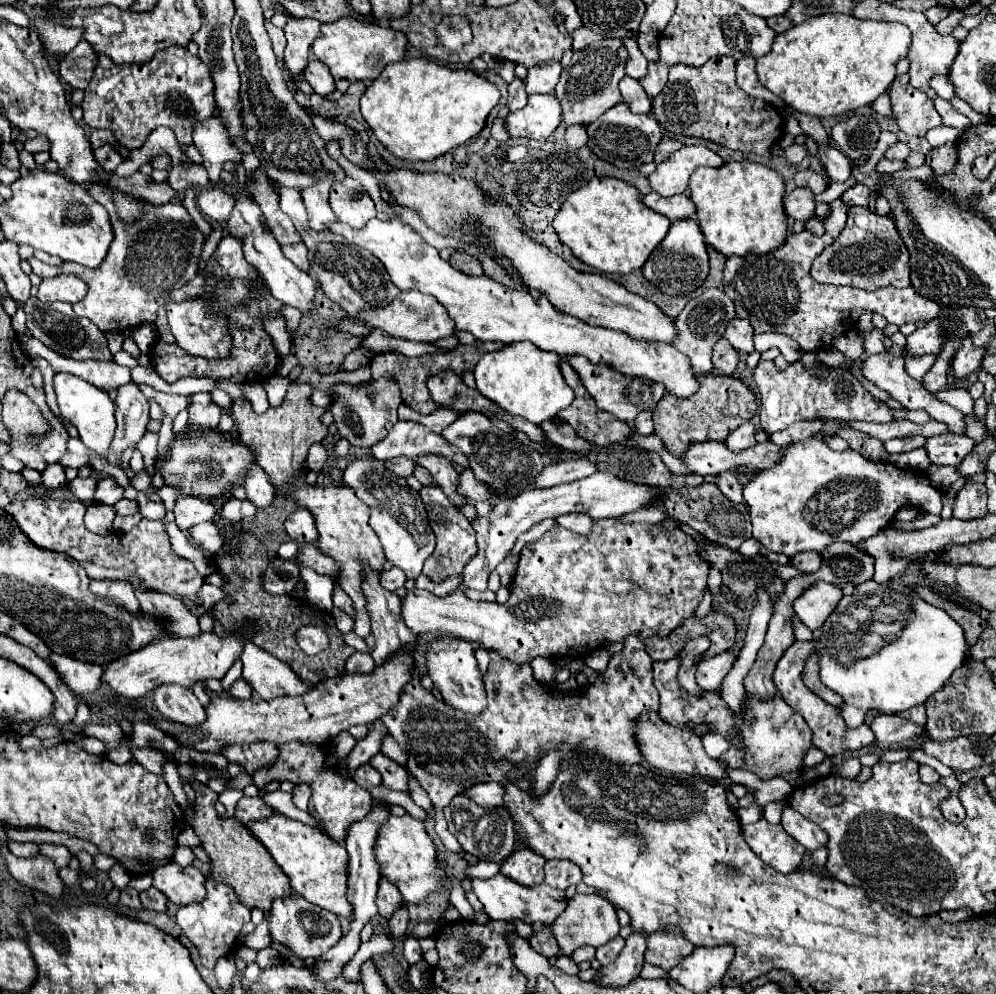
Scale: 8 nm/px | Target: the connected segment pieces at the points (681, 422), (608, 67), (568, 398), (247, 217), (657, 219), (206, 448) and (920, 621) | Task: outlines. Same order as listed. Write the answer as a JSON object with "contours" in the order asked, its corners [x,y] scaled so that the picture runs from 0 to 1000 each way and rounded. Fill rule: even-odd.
{"contours":[[[[721,374],[711,376],[699,376],[703,390],[691,400],[681,400],[673,394],[665,398],[657,412],[657,437],[667,445],[669,453],[685,461],[685,457],[691,453],[691,447],[707,445],[707,443],[729,443],[735,433],[739,433],[747,423],[753,423],[759,414],[759,398],[755,392],[741,380],[727,378]]],[[[604,40],[592,44],[588,50],[580,50],[574,56],[572,66],[564,70],[562,82],[558,85],[558,99],[564,105],[564,119],[568,127],[574,125],[594,125],[606,111],[612,111],[624,101],[620,82],[627,78],[627,68],[633,54],[624,40]]],[[[534,344],[510,346],[504,352],[488,354],[476,370],[478,392],[500,406],[510,416],[528,421],[534,427],[544,427],[546,423],[558,421],[562,412],[572,408],[576,396],[574,390],[568,388],[562,372],[562,360],[558,356],[550,356],[534,348]]],[[[239,191],[239,195],[235,195],[237,199],[237,207],[233,211],[233,219],[229,221],[227,229],[233,237],[239,237],[245,241],[245,258],[249,260],[249,264],[253,264],[261,276],[267,282],[267,288],[271,292],[271,296],[281,302],[287,308],[295,308],[299,310],[303,316],[309,316],[313,312],[313,304],[315,304],[315,294],[317,294],[317,284],[311,280],[311,276],[303,274],[301,270],[297,270],[289,260],[285,260],[281,245],[273,239],[271,233],[265,233],[261,223],[263,223],[263,213],[257,207],[255,201],[249,199],[247,191]]],[[[594,179],[590,185],[586,185],[568,199],[562,213],[556,219],[556,231],[564,241],[564,245],[570,247],[574,256],[580,258],[586,266],[606,276],[633,276],[645,270],[653,254],[671,235],[671,229],[673,229],[673,221],[657,211],[651,211],[651,207],[647,207],[643,201],[643,193],[620,179]]],[[[189,427],[181,437],[175,439],[171,459],[167,459],[163,463],[159,461],[155,465],[155,473],[161,475],[167,489],[173,489],[183,499],[199,499],[199,501],[211,503],[211,501],[223,501],[225,497],[233,497],[233,493],[237,489],[245,489],[245,483],[249,479],[249,471],[255,465],[257,465],[255,455],[249,449],[245,449],[241,443],[237,443],[237,439],[233,439],[231,435],[221,435],[219,431],[211,431],[211,429]]],[[[867,586],[857,592],[857,598],[847,600],[839,614],[831,620],[821,638],[821,660],[823,660],[823,686],[835,696],[843,698],[845,710],[843,720],[853,732],[867,728],[869,718],[880,714],[882,718],[902,718],[910,712],[926,708],[934,698],[944,694],[956,676],[972,660],[972,648],[968,644],[966,630],[952,620],[946,612],[928,606],[914,590],[896,586]],[[865,646],[890,646],[882,656],[867,658]]]]}

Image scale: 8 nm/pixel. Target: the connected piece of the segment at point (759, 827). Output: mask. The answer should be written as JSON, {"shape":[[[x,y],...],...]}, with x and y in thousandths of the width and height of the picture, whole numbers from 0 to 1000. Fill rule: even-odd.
{"shape":[[[763,823],[757,829],[745,831],[745,841],[753,855],[771,871],[787,879],[803,870],[808,853],[793,842],[783,829],[773,829]]]}

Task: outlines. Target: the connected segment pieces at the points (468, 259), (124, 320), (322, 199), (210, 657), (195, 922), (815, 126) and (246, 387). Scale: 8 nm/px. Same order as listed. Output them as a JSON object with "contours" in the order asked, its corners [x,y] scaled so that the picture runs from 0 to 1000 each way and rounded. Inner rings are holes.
{"contours":[[[[456,254],[450,260],[450,264],[452,264],[454,270],[458,270],[458,272],[470,276],[470,278],[484,278],[486,276],[484,274],[484,266],[478,260],[474,260],[474,258],[466,256],[466,254]]],[[[90,185],[84,189],[88,189],[90,195],[96,199],[96,203],[100,203],[108,211],[116,235],[102,268],[96,272],[88,272],[86,268],[64,264],[62,268],[56,270],[36,260],[30,260],[28,264],[32,268],[32,274],[38,276],[40,280],[50,280],[62,274],[78,278],[88,288],[88,296],[80,304],[72,306],[72,310],[76,318],[88,320],[102,334],[110,334],[110,332],[124,334],[127,330],[131,332],[139,326],[147,326],[147,324],[153,326],[157,322],[157,312],[159,312],[157,300],[169,296],[175,290],[183,290],[187,284],[191,284],[197,278],[207,237],[203,235],[203,231],[197,227],[197,223],[193,221],[193,217],[183,205],[169,203],[163,207],[155,207],[147,203],[141,217],[131,225],[118,217],[112,203],[114,201],[112,189],[102,185]]],[[[329,179],[329,183],[319,183],[317,187],[303,191],[305,207],[309,213],[309,225],[317,233],[325,233],[333,223],[339,223],[337,215],[333,215],[333,209],[329,205],[331,187],[333,187],[333,179]]],[[[251,630],[245,634],[245,638],[235,638],[225,644],[219,642],[215,636],[205,636],[201,638],[201,642],[195,642],[195,644],[169,642],[169,638],[163,638],[163,642],[153,644],[145,652],[108,666],[104,670],[102,686],[127,702],[141,702],[161,688],[181,688],[185,692],[193,692],[199,684],[203,686],[211,682],[221,684],[235,668],[235,664],[241,660],[241,654],[249,644],[247,638],[253,638]]],[[[209,883],[205,907],[189,909],[189,911],[181,913],[177,920],[177,928],[181,930],[185,940],[191,944],[191,948],[201,956],[205,974],[215,976],[215,970],[221,962],[227,962],[237,956],[237,952],[239,952],[237,940],[241,938],[241,934],[247,928],[251,928],[251,915],[245,909],[241,909],[241,905],[237,903],[237,899],[231,891],[217,889],[217,887],[213,887],[213,883]]],[[[795,113],[795,117],[801,121],[801,125],[805,127],[805,131],[813,139],[817,139],[821,145],[833,145],[833,139],[831,139],[831,135],[825,129],[825,125],[823,125],[821,119],[815,119],[815,117],[809,117],[809,115],[803,115],[803,113]]],[[[245,384],[243,392],[245,392],[245,400],[249,400],[253,404],[253,410],[258,416],[264,416],[269,412],[268,395],[262,384]]]]}

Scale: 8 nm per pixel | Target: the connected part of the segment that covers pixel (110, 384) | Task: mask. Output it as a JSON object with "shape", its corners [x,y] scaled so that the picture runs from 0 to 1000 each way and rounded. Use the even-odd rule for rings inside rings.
{"shape":[[[34,344],[36,358],[46,360],[54,374],[72,374],[78,380],[84,380],[86,384],[94,386],[100,392],[118,392],[120,388],[131,384],[131,370],[118,368],[116,364],[76,364],[72,360],[58,360],[58,356],[52,356],[44,346]]]}

